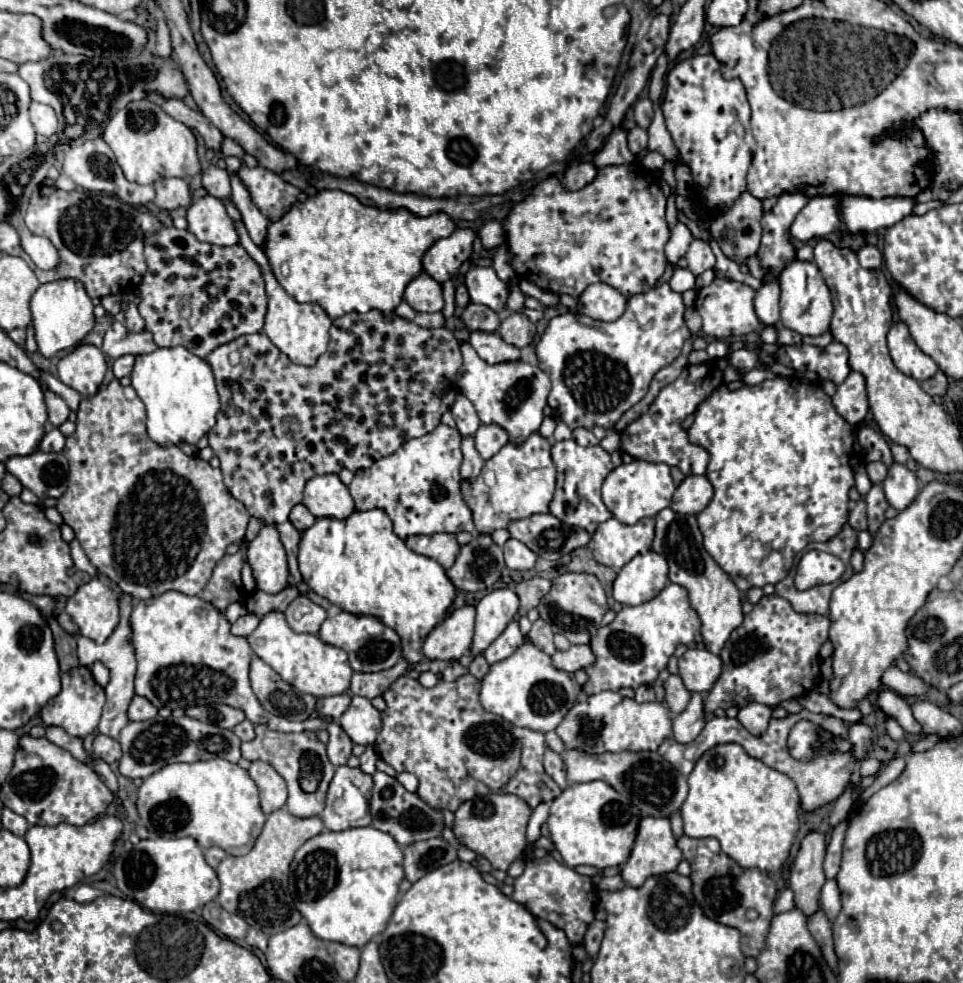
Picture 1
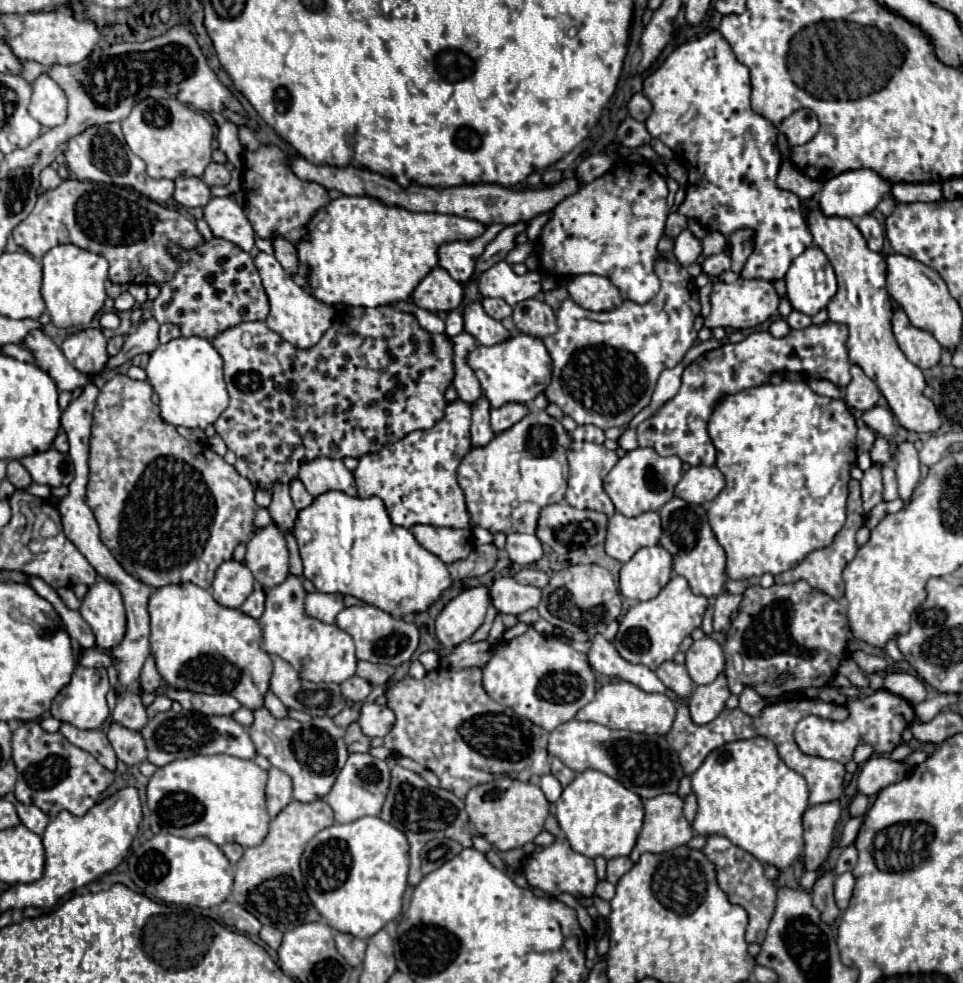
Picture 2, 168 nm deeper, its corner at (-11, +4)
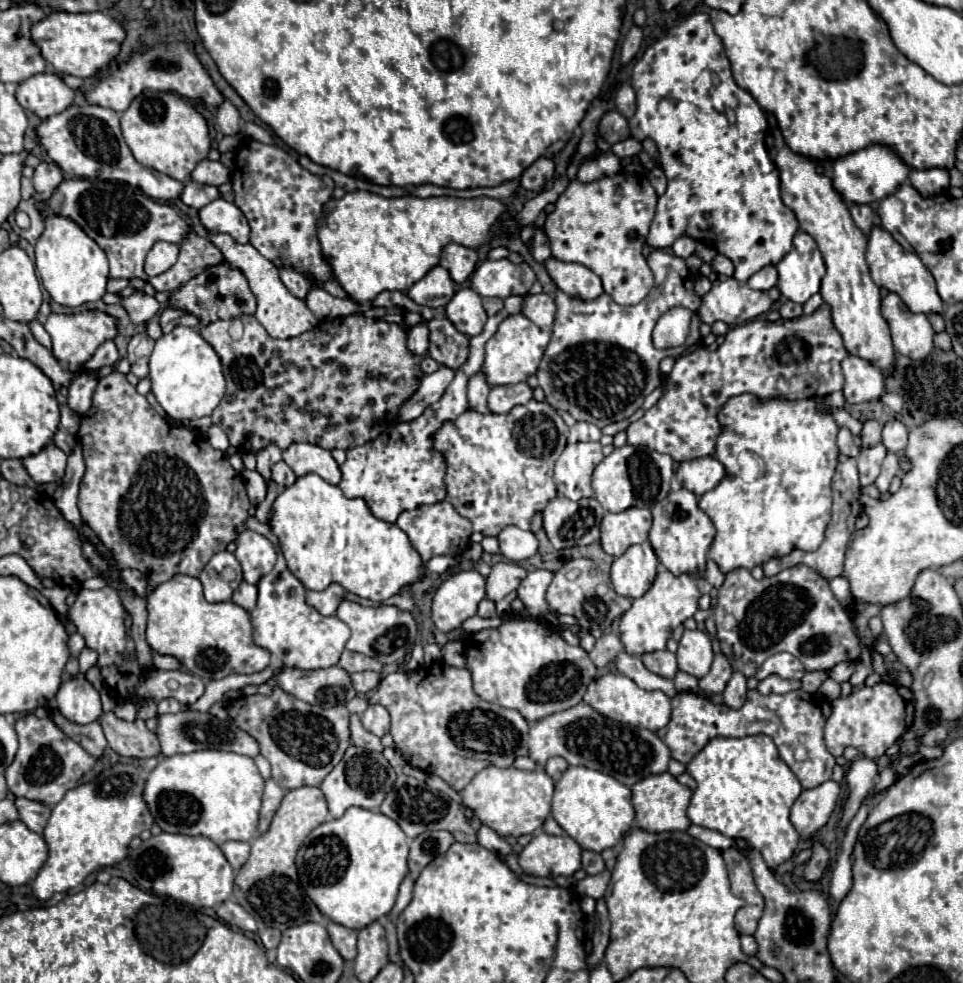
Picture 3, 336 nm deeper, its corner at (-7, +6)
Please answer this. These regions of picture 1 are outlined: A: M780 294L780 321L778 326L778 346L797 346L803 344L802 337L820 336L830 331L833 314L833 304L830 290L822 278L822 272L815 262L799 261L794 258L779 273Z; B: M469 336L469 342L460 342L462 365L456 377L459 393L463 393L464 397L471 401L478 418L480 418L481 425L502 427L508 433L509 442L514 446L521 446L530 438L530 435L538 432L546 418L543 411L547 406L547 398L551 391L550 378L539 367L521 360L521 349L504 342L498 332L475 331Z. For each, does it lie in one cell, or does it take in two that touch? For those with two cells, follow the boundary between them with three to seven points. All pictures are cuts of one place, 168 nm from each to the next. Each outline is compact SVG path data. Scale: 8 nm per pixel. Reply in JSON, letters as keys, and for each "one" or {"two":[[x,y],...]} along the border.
{"A":{"two":[[780,325],[790,328],[802,336]]},"B":{"two":[[469,341],[472,348],[490,364],[520,360]]}}

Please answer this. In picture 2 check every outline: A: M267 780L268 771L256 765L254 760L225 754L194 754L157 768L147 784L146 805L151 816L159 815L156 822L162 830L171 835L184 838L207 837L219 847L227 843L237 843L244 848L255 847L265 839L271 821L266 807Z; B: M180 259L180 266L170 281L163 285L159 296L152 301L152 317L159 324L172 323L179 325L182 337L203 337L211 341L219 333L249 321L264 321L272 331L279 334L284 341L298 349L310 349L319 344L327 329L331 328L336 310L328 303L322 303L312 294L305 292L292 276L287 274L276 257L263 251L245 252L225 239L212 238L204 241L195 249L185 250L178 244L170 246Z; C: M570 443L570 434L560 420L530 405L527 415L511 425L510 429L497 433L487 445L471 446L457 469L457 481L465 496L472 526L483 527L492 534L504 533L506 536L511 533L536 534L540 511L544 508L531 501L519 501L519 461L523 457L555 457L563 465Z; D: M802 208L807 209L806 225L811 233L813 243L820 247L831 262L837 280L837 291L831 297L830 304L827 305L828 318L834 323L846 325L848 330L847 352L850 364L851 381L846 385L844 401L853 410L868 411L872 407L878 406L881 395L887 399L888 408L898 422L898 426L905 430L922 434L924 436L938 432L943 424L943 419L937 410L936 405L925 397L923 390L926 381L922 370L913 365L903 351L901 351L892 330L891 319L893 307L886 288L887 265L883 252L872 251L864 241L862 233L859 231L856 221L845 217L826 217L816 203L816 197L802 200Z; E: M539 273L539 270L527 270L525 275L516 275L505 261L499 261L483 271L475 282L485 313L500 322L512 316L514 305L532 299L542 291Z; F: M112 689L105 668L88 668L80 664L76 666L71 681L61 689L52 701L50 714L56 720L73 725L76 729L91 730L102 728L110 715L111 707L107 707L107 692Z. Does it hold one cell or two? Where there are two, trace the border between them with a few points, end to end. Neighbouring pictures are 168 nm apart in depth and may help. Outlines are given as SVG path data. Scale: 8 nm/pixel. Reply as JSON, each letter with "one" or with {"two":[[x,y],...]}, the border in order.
{"A":"one","B":{"two":[[255,253],[253,264],[260,277],[269,307],[264,320]]},"C":"one","D":{"two":[[852,364],[855,363],[876,384],[882,394]]},"E":{"two":[[481,298],[502,298],[511,308]]},"F":"one"}

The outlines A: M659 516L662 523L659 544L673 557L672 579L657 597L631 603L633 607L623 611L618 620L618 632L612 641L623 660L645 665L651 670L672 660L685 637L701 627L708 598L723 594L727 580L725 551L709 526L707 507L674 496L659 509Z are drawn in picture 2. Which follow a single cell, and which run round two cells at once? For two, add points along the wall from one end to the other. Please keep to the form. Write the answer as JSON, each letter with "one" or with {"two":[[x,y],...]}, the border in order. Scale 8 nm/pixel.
{"A":{"two":[[673,575],[676,573],[682,576],[693,592],[708,597]]}}

